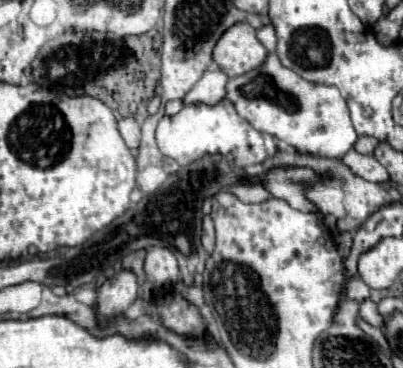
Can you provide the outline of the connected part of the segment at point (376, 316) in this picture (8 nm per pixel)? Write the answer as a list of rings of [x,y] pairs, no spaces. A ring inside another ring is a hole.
[[[364,301],[364,303],[362,303],[360,317],[362,317],[368,325],[372,325],[372,327],[382,327],[382,325],[384,325],[384,317],[378,313],[376,303],[372,303],[372,301]]]

